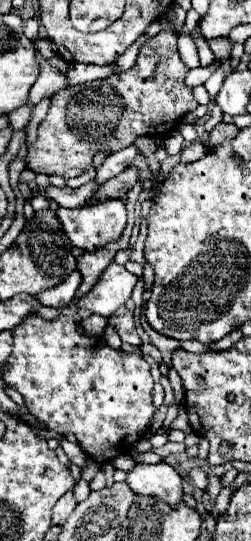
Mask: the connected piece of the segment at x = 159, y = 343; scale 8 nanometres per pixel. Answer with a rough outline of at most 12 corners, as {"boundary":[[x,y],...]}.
{"boundary":[[140,306],[140,322],[150,342],[162,352],[163,361],[170,364],[172,352],[180,348],[174,338],[162,336],[148,324]]}

